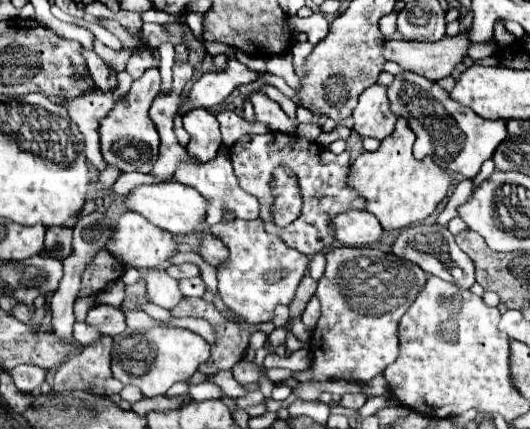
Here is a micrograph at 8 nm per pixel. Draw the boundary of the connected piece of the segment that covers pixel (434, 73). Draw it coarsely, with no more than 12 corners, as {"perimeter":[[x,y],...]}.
{"perimeter":[[472,28],[438,42],[388,40],[384,56],[430,80],[468,56]]}

